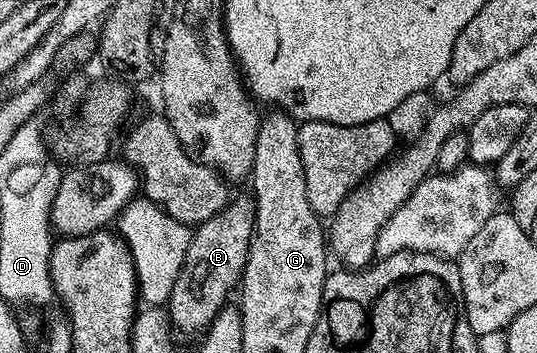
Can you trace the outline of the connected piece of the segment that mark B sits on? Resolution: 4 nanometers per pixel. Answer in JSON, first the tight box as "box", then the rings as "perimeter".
{"box":[167,196,257,334],"perimeter":[[[234,196],[220,212],[192,230],[187,255],[183,259],[179,279],[175,279],[167,306],[174,330],[200,334],[209,328],[217,312],[230,300],[229,292],[232,289],[234,292],[241,284],[256,218],[257,206],[252,196]]]}

